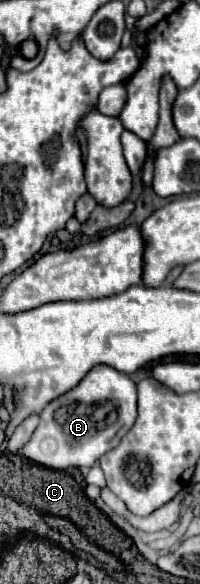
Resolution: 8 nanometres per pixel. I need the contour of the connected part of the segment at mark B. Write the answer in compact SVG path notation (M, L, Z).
M94 366L78 386L54 398L42 412L40 424L32 438L18 450L36 464L54 470L92 466L102 454L112 450L122 434L130 430L136 420L136 384L134 380L114 370L112 366Z

